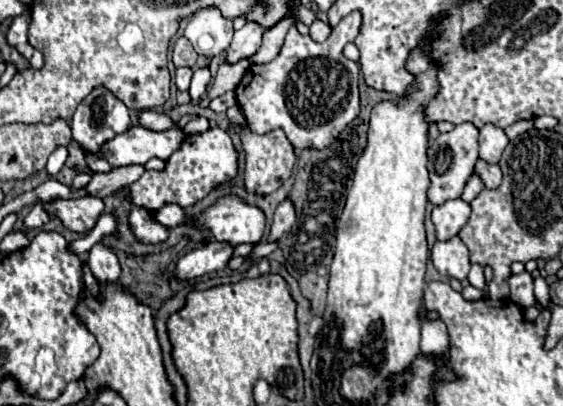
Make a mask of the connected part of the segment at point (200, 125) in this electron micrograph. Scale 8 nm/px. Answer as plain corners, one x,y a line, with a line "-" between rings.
198,117
194,121
190,121
186,127
184,127
184,133
186,135
196,135
196,133
204,133
208,129
208,119
206,117

